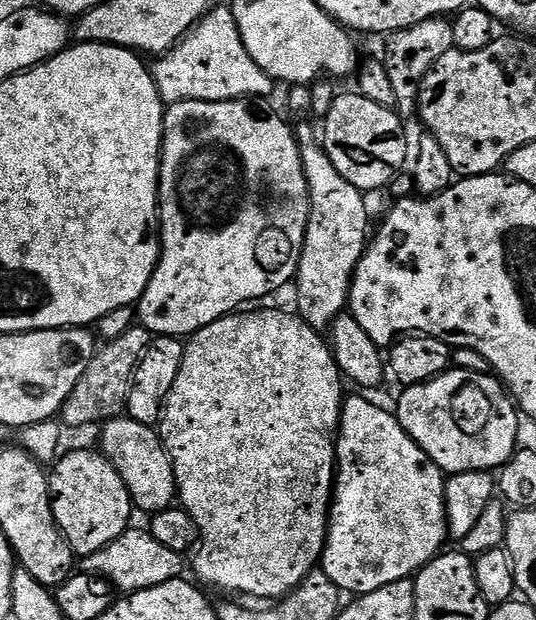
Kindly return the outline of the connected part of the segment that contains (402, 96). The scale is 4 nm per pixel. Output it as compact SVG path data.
M438 16L428 21L418 22L408 29L393 31L385 40L384 56L382 62L388 70L393 89L395 89L397 105L395 110L404 123L414 119L418 112L418 95L422 85L422 78L430 71L436 61L444 53L455 48L453 36L453 22Z

